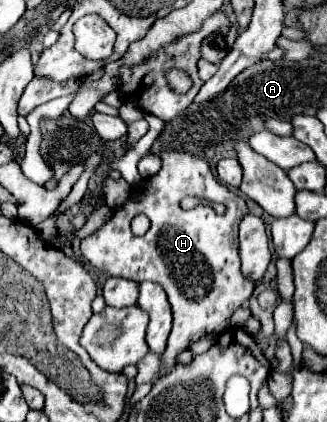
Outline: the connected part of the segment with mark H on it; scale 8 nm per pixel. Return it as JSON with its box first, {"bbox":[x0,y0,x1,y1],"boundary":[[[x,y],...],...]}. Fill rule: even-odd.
{"bbox":[80,151,254,373],"boundary":[[[162,151],[160,159],[160,171],[144,179],[142,185],[136,185],[126,203],[116,207],[100,229],[82,239],[80,251],[96,269],[110,277],[124,277],[138,283],[154,281],[162,285],[174,313],[168,347],[162,353],[164,373],[168,373],[174,367],[174,357],[184,351],[190,341],[228,329],[230,315],[248,301],[254,283],[244,279],[238,255],[238,225],[248,215],[244,199],[214,179],[204,157],[184,151]],[[184,197],[222,203],[226,205],[226,213],[218,215],[210,205],[196,205],[186,211],[180,207]],[[140,213],[144,213],[152,225],[146,235],[136,237],[130,231],[130,221]]]}

